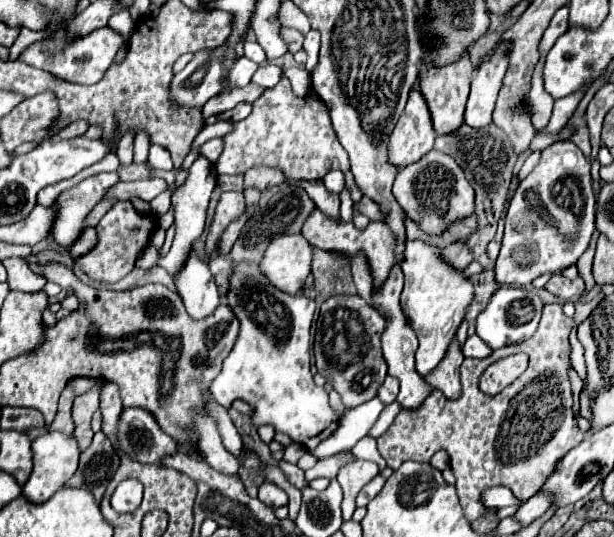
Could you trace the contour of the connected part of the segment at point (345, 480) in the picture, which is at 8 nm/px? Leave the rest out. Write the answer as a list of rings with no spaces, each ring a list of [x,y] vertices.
[[[351,461],[347,465],[343,465],[339,469],[339,475],[337,475],[337,481],[343,489],[343,521],[349,521],[353,511],[355,511],[355,497],[357,493],[363,489],[365,483],[369,483],[375,475],[379,473],[379,467],[377,463],[373,461]]]

